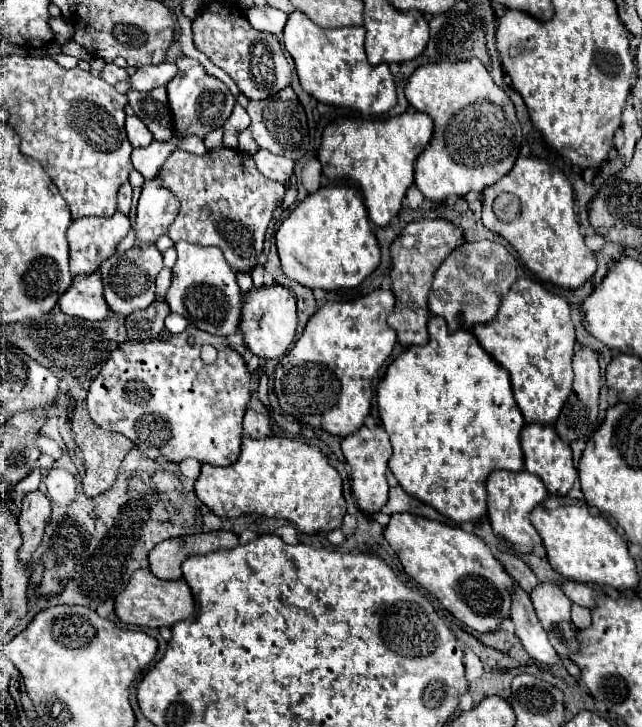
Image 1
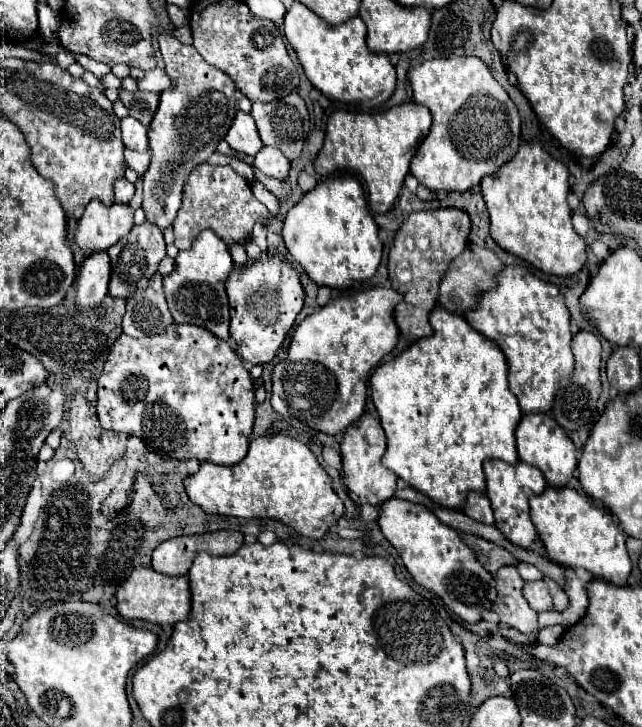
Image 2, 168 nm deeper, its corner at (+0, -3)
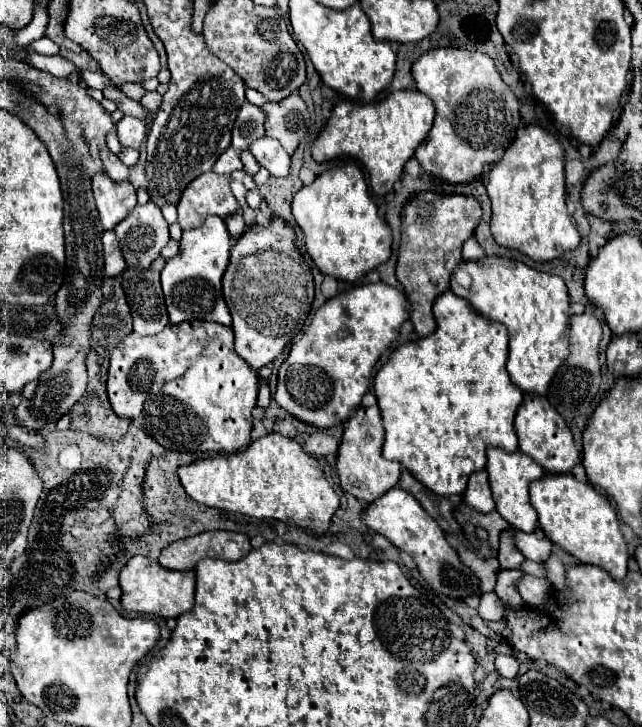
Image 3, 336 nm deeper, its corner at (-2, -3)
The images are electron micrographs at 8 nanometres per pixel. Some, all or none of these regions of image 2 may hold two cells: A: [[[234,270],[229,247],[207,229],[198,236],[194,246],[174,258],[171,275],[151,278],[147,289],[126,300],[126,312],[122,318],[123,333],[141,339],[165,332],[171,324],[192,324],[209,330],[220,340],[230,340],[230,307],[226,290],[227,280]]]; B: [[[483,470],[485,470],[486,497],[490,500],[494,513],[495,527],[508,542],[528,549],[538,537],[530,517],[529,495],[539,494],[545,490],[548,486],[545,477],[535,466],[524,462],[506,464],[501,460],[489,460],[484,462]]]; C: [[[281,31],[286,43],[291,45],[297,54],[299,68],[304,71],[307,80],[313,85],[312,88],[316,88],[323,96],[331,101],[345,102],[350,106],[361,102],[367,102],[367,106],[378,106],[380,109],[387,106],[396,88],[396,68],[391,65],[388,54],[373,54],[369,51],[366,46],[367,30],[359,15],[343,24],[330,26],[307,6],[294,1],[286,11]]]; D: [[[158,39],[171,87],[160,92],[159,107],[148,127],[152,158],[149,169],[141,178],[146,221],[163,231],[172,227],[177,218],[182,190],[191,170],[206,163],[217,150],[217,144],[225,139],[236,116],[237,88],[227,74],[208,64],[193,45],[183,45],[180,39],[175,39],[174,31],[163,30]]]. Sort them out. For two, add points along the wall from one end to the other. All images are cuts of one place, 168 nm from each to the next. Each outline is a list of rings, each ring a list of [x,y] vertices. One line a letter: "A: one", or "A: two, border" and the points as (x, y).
A: two, border (162, 277), (165, 301), (174, 322)
B: one
C: one
D: one

